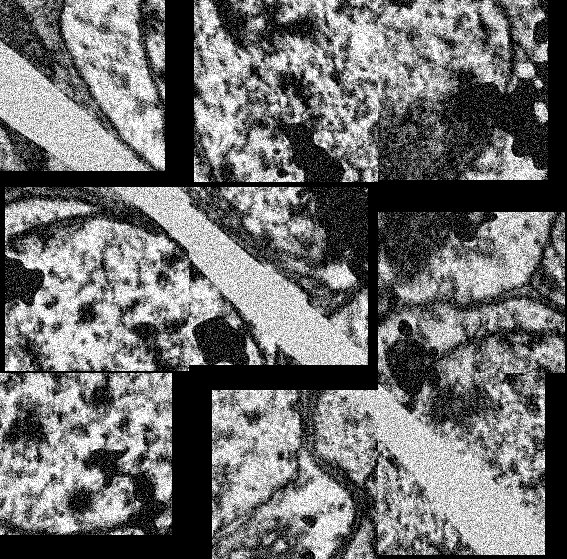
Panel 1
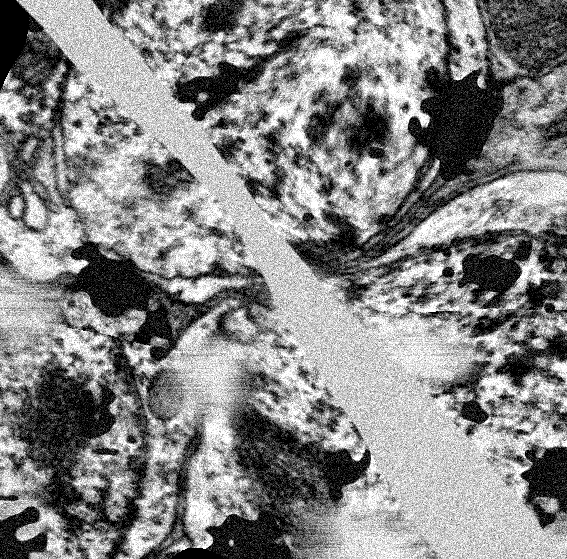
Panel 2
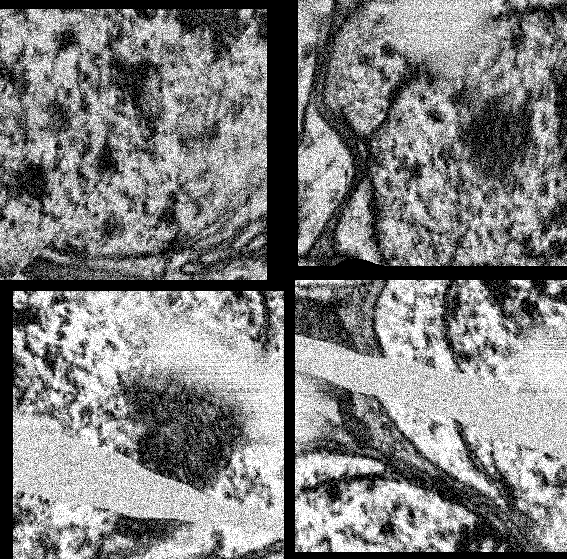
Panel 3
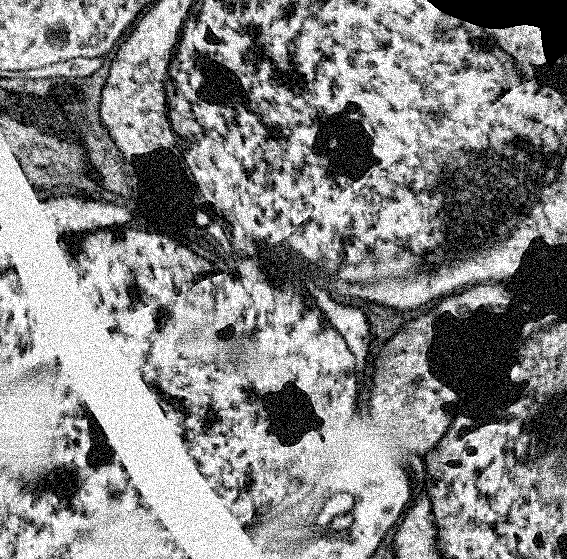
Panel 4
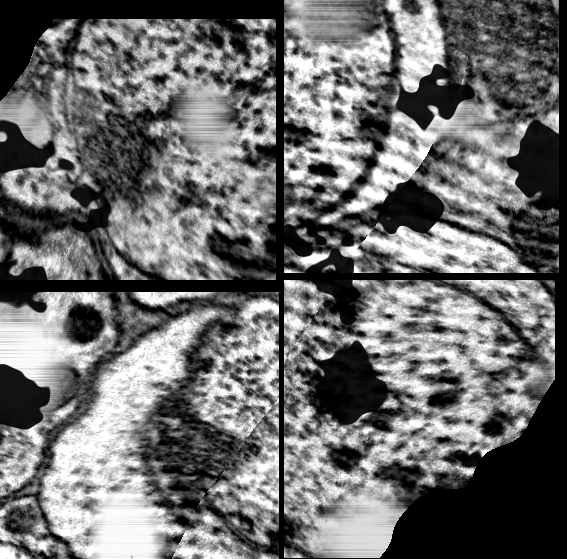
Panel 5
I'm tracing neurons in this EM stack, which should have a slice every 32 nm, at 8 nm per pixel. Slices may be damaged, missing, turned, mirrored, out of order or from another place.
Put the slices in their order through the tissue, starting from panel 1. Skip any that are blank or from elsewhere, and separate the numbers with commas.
1, 3, 4, 2, 5

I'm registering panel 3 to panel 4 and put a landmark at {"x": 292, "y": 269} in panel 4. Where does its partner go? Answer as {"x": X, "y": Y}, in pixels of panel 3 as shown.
{"x": 206, "y": 18}

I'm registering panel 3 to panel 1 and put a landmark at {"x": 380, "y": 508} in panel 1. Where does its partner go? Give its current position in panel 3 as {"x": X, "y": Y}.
{"x": 419, "y": 208}

